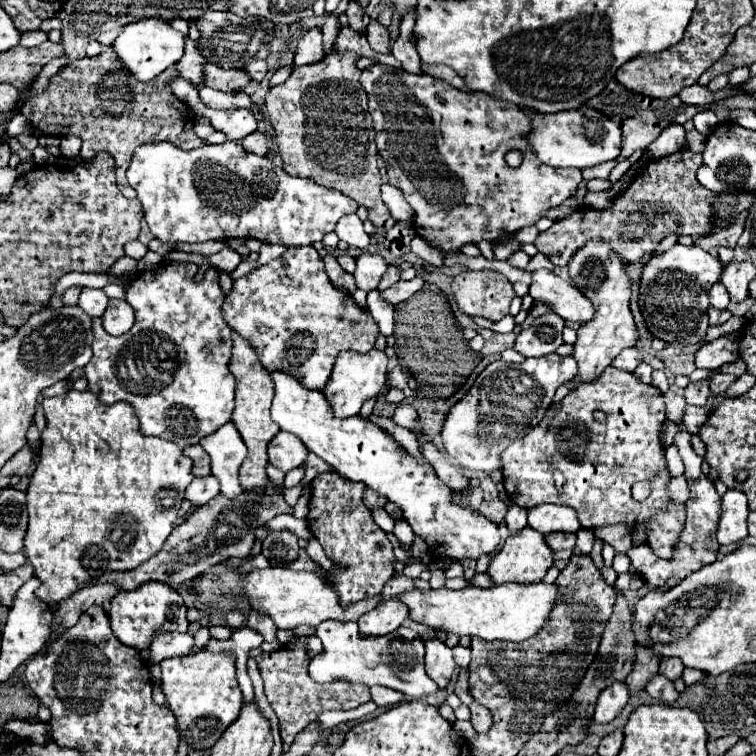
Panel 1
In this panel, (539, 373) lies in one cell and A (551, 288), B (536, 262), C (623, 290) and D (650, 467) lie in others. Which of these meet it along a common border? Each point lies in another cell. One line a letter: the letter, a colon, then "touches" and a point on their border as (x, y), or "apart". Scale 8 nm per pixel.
A: apart
B: apart
C: touches (577, 366)
D: touches (523, 436)

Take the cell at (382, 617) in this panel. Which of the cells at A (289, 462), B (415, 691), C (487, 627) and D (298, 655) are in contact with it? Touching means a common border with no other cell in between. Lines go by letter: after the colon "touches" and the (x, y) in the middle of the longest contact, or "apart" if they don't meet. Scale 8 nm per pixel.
A: apart
B: touches (373, 634)
C: touches (405, 602)
D: apart

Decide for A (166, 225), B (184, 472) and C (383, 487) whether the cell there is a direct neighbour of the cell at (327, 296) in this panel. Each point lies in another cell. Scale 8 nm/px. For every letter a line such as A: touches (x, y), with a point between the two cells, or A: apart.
A: touches (299, 246)
B: apart
C: touches (296, 378)

